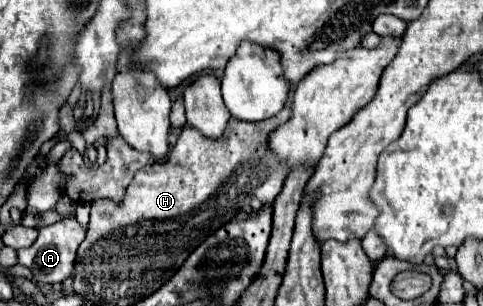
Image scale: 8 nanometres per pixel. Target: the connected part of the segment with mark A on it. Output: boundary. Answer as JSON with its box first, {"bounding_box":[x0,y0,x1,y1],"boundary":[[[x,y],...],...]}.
{"bounding_box":[17,195,85,283],"boundary":[[[61,195],[59,201],[57,201],[55,211],[63,213],[63,219],[49,225],[49,227],[39,229],[39,237],[35,239],[35,243],[31,247],[25,247],[25,249],[17,251],[19,265],[25,265],[33,273],[33,279],[37,283],[61,283],[61,281],[65,281],[71,275],[77,247],[85,239],[85,229],[79,225],[77,217],[75,217],[77,203],[71,197]]]}

